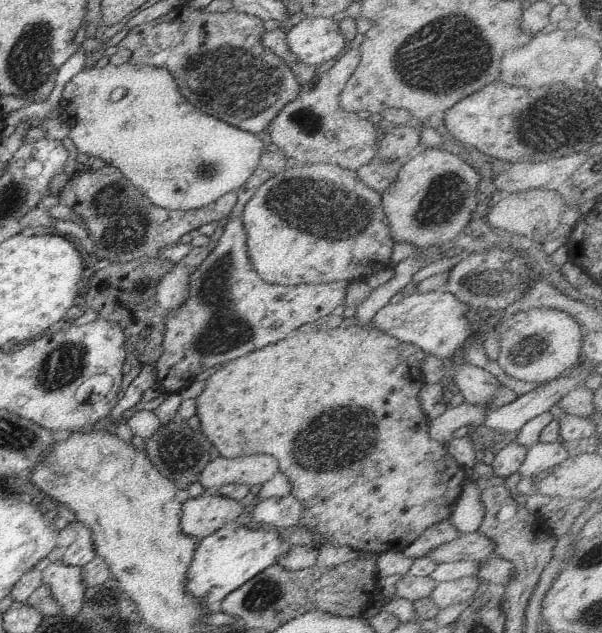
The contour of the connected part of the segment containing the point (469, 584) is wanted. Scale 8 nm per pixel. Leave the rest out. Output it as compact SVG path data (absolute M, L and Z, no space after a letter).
M477 575L455 581L439 582L432 590L430 599L440 609L470 600L482 582Z

